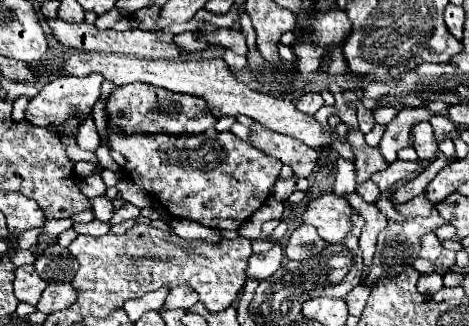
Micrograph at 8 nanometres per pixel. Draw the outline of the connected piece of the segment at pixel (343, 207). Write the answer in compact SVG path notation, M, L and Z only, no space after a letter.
M327 193L307 203L301 219L303 223L313 225L327 243L341 243L351 231L351 215L353 207L343 197Z

